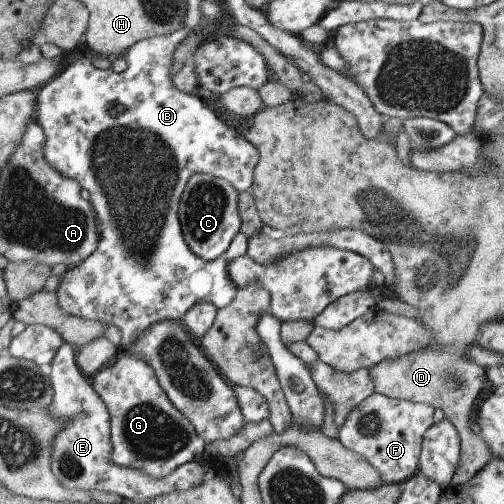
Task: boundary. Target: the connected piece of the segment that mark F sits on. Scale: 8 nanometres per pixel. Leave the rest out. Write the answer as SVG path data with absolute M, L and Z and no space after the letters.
M374 391L348 414L337 438L344 448L366 458L380 472L382 483L402 484L418 471L424 432L435 424L434 410L430 404L392 399Z

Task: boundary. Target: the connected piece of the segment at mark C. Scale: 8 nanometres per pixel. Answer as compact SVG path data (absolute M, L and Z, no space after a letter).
M196 174L191 182L188 182L188 188L180 204L180 216L183 219L188 244L204 260L212 262L224 257L224 254L231 250L235 238L242 232L239 195L239 190L236 190L232 182L214 174Z

